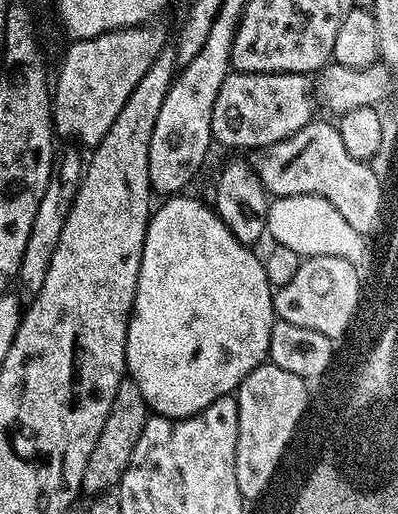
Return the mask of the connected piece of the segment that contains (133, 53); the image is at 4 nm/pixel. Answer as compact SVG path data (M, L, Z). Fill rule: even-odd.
M148 22L133 28L114 28L93 38L70 41L59 64L59 77L53 80L53 127L60 137L76 136L88 146L105 138L117 114L121 114L121 106L168 43L166 34L153 25Z

